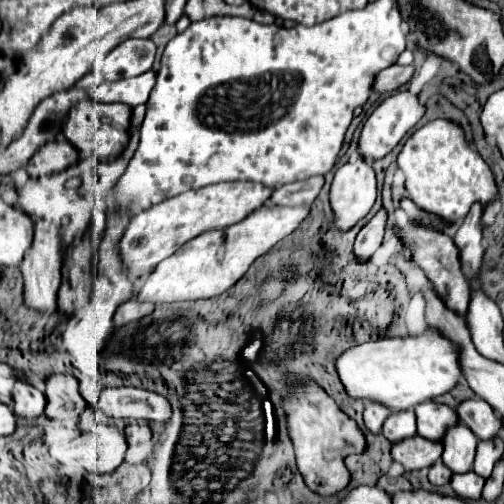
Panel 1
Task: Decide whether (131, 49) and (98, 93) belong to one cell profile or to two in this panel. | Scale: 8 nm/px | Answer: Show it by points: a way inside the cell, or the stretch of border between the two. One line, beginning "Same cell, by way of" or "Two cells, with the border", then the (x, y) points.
Two cells, with the border (103, 81), (115, 82), (118, 80), (133, 78), (134, 76), (140, 76), (140, 74), (145, 74), (146, 72), (148, 72), (148, 70), (152, 69)

